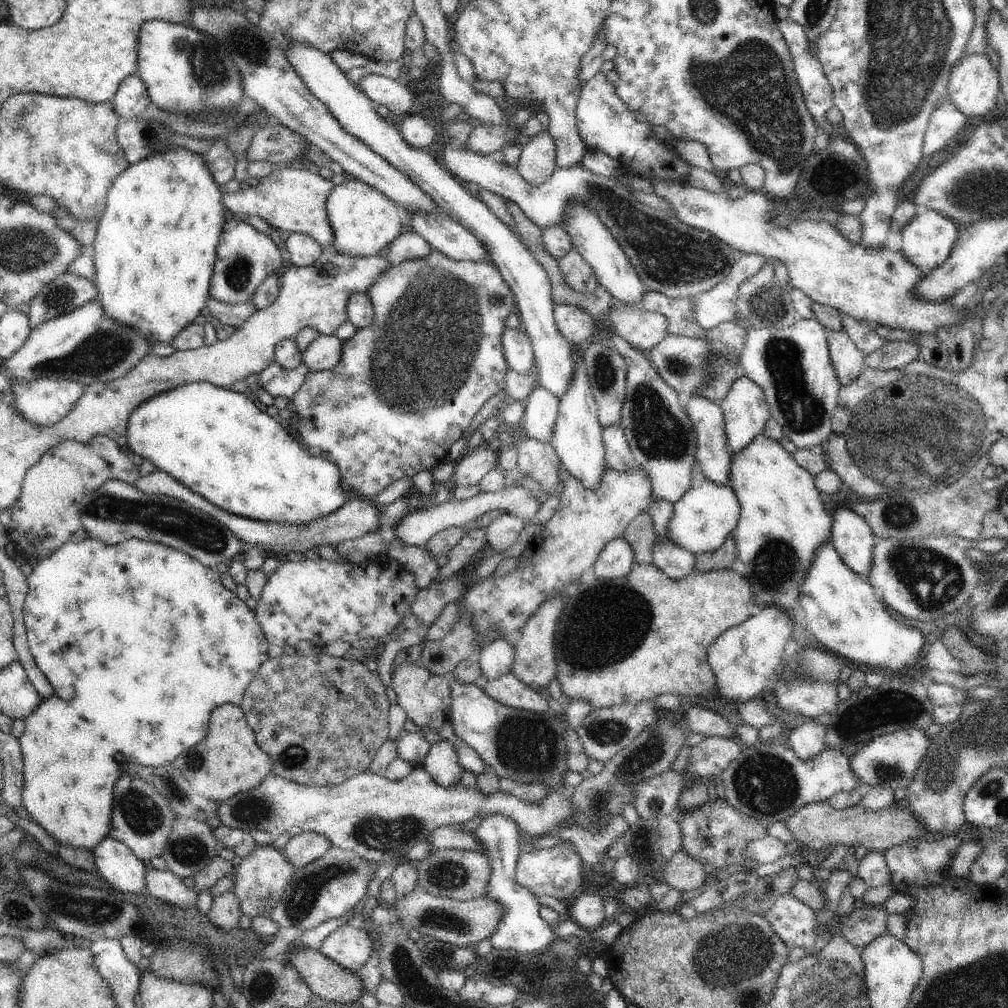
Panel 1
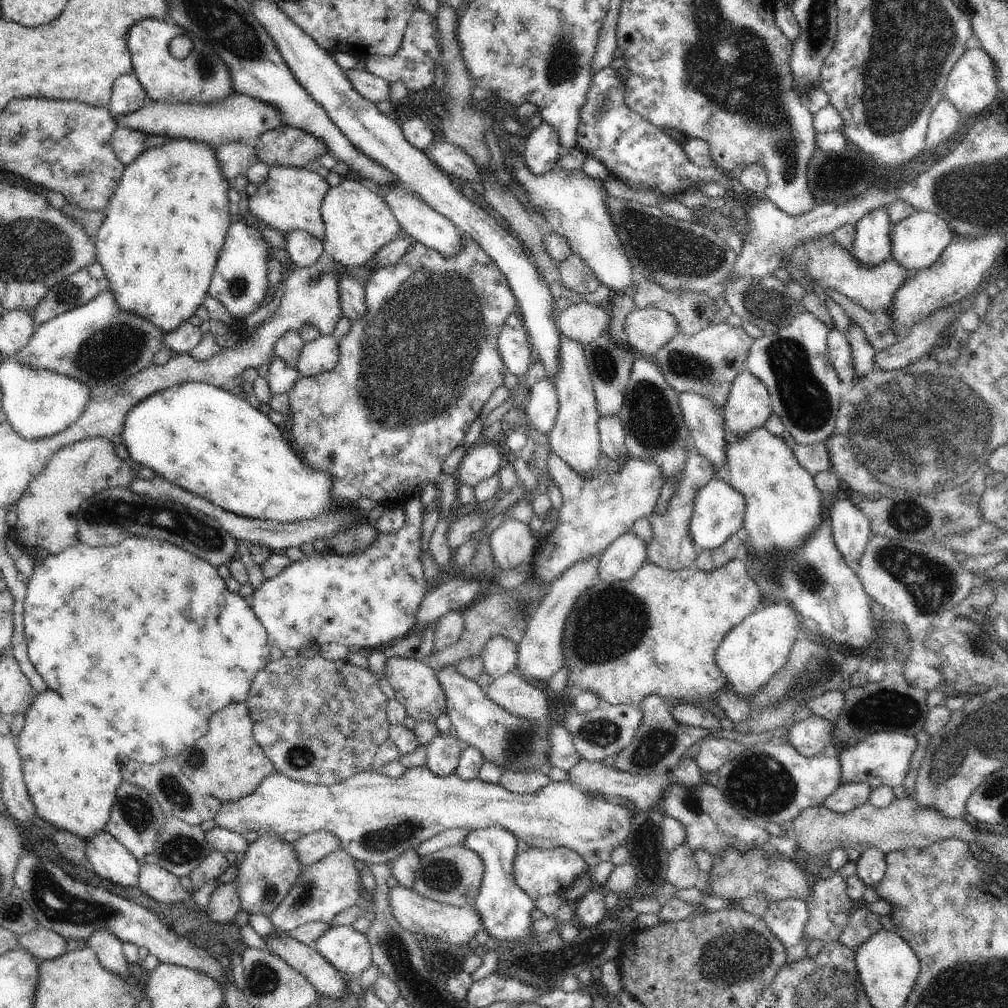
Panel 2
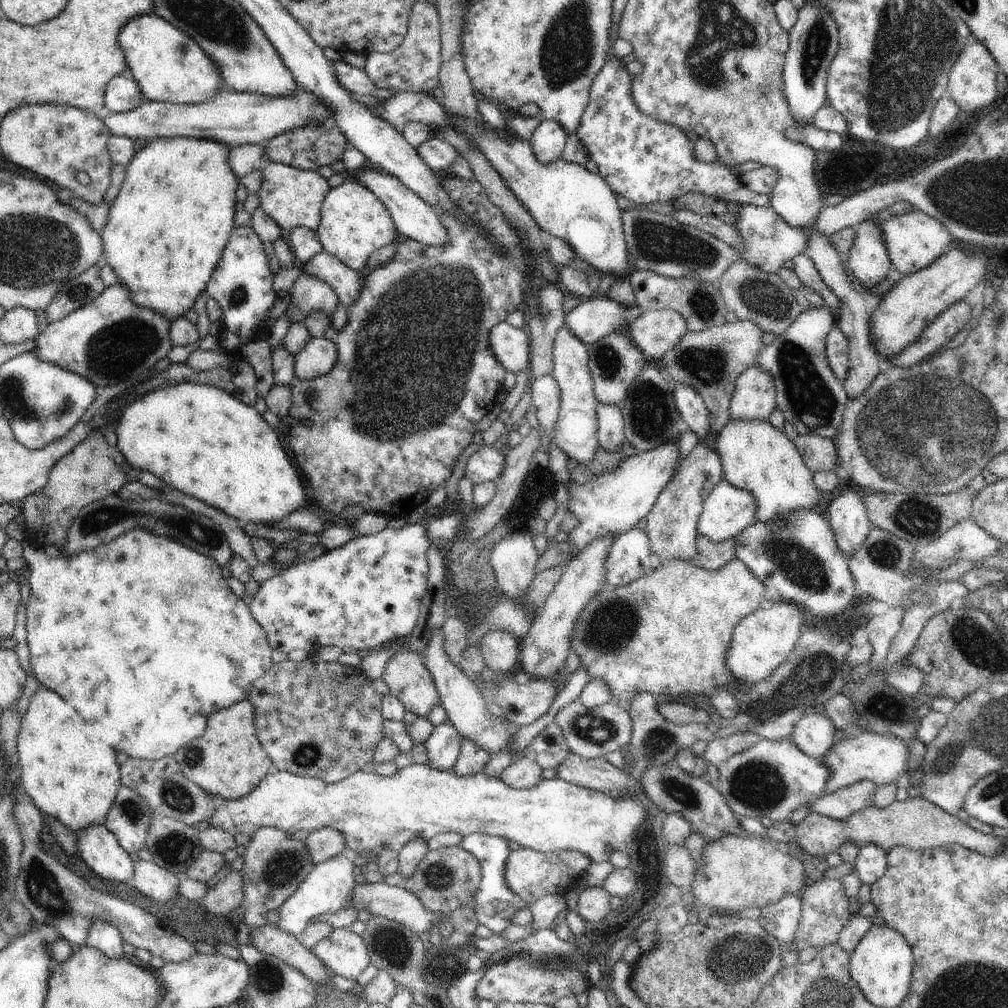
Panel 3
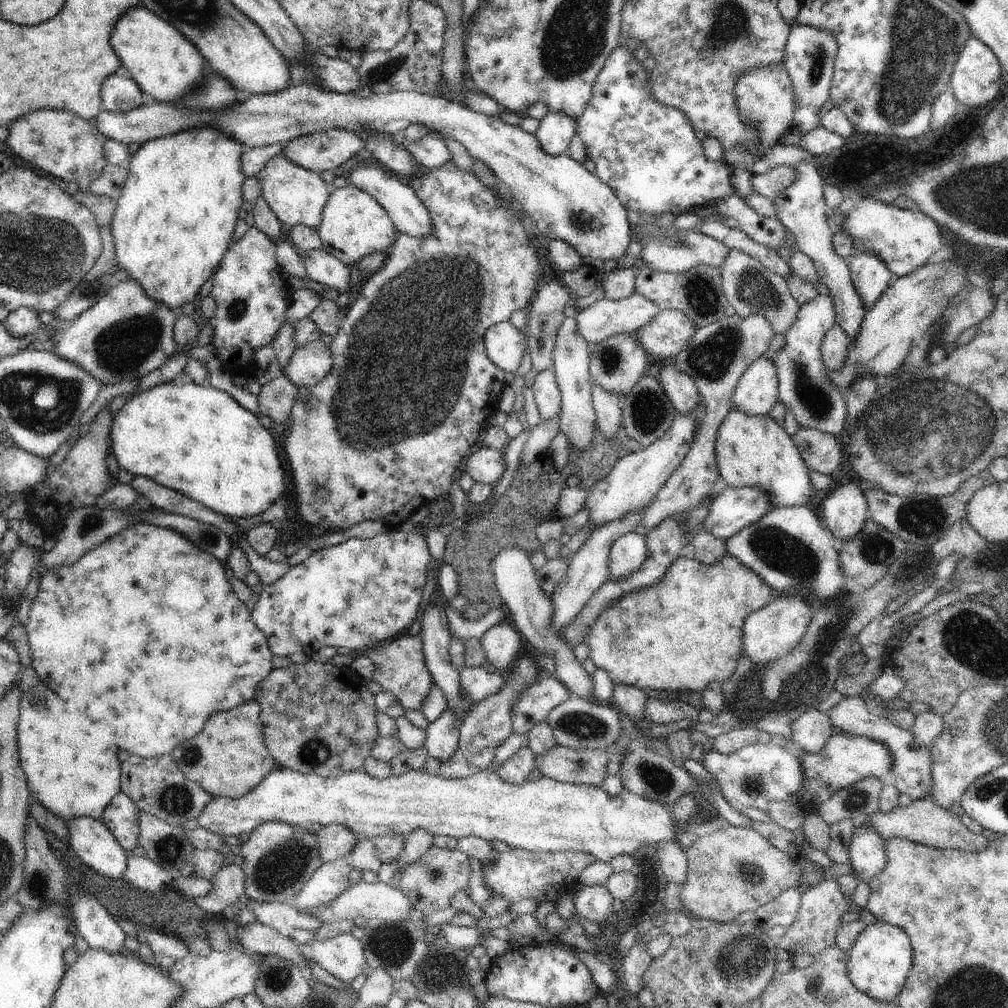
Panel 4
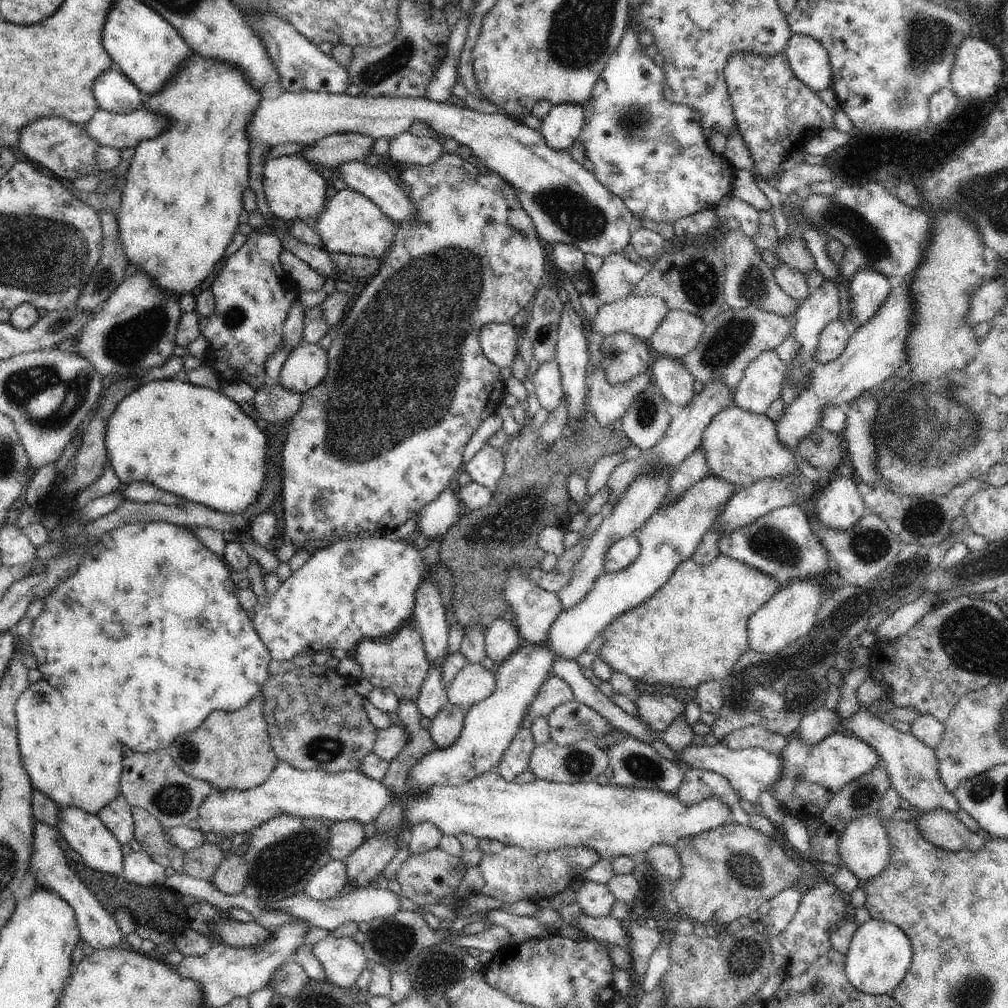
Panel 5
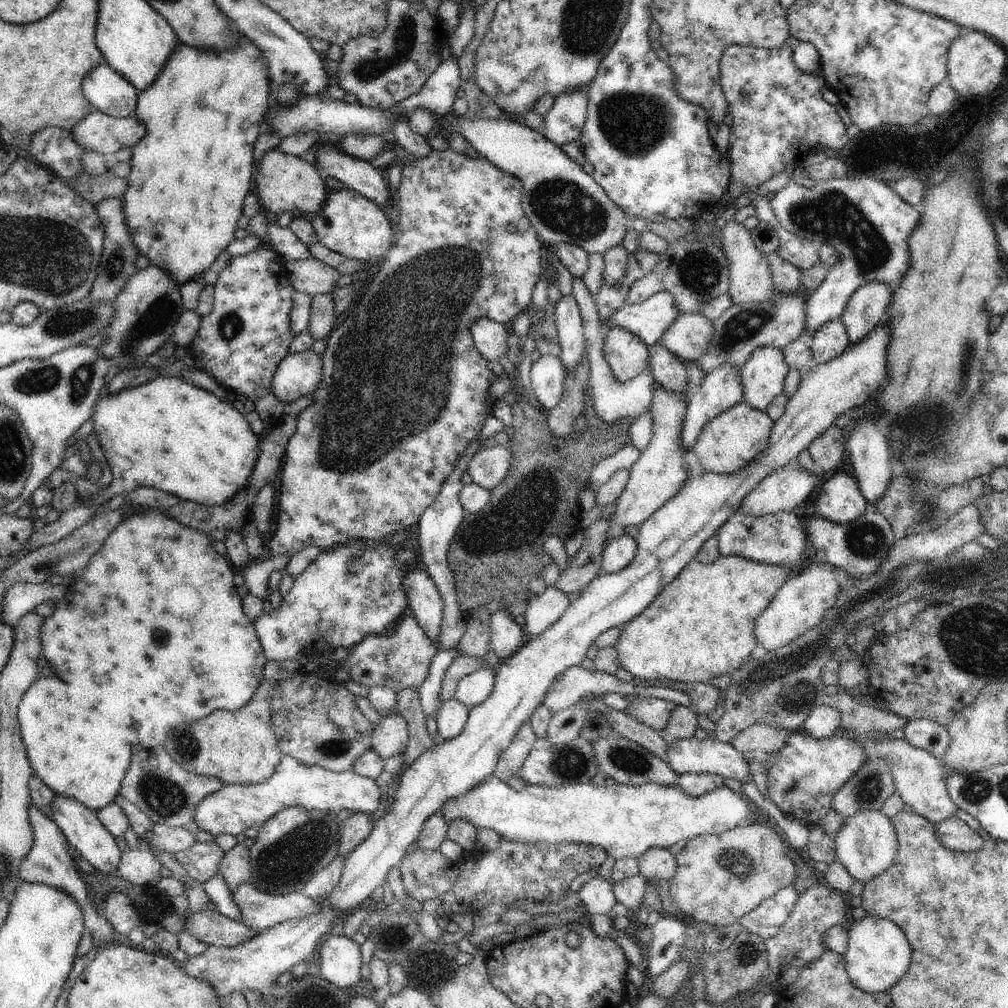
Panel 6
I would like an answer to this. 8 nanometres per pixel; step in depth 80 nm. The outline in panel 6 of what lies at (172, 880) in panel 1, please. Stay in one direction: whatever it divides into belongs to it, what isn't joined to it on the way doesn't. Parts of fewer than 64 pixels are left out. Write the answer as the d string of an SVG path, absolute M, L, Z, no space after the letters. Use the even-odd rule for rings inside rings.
M142 847L121 853L115 873L133 884L148 887L155 886L162 878L160 868L162 864L158 857L150 849Z

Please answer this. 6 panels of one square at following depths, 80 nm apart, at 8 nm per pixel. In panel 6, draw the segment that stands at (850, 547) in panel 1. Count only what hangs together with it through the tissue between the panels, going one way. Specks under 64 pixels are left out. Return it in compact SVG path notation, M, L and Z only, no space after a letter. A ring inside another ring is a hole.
M831 473L821 484L820 496L816 498L816 514L835 523L849 523L866 510L867 502L862 496L858 479L846 473Z

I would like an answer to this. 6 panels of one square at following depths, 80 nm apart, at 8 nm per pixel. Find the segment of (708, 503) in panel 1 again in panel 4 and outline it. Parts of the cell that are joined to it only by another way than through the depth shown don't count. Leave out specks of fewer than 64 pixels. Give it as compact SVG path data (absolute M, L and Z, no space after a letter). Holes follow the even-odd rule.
M723 486L712 501L702 528L728 540L772 510L771 496L762 487Z

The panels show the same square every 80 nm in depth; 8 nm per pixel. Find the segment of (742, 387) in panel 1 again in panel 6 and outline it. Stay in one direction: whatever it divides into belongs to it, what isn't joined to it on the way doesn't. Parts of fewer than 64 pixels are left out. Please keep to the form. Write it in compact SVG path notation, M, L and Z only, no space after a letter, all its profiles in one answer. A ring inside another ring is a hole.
M764 345L753 350L741 370L743 401L765 411L782 393L790 368L780 347Z

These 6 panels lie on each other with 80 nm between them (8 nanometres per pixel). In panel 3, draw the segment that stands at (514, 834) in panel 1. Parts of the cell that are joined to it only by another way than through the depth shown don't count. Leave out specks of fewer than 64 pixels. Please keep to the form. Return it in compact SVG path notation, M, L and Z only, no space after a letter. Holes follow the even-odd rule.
M466 835L458 845L464 850L470 851L480 863L481 866L481 883L478 892L475 894L476 906L475 915L477 916L479 924L487 926L492 934L500 934L504 929L508 928L511 923L510 919L514 912L520 908L528 907L525 900L521 896L514 894L505 881L505 864L508 856L510 856L510 849L508 847L508 840L502 837L493 837L492 835Z

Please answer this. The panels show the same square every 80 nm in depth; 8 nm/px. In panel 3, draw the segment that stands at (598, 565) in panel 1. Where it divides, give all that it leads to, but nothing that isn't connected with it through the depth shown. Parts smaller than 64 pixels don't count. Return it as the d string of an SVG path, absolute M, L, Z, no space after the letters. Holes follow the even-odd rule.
M634 526L612 543L605 564L608 585L630 584L655 563L648 535Z

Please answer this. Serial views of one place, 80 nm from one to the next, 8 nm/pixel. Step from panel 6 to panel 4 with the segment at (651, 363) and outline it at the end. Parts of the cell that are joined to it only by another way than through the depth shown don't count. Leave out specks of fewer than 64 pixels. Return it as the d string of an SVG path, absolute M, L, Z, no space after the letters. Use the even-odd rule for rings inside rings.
M672 363L662 366L657 379L675 406L678 414L691 413L698 406L699 390L694 379L679 371Z

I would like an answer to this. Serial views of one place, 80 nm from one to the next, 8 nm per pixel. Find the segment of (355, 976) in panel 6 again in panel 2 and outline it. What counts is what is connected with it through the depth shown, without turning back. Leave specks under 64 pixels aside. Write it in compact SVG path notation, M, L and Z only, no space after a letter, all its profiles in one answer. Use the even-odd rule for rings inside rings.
M352 925L332 926L316 944L315 949L330 963L340 974L362 974L373 964L370 944L366 935L356 931Z

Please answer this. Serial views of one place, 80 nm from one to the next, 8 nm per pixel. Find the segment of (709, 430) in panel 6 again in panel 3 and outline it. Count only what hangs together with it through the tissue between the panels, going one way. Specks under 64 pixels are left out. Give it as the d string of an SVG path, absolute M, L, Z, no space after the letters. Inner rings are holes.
M729 419L715 446L721 458L723 479L754 495L756 521L775 521L790 511L814 510L818 504L822 492L814 486L813 473L804 464L795 443L770 421Z

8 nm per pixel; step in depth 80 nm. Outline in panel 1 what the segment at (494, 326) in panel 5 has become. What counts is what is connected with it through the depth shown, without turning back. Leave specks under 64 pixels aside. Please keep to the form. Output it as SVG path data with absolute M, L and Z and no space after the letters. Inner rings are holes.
M506 328L502 333L501 341L509 368L528 374L535 366L535 354L525 329Z

